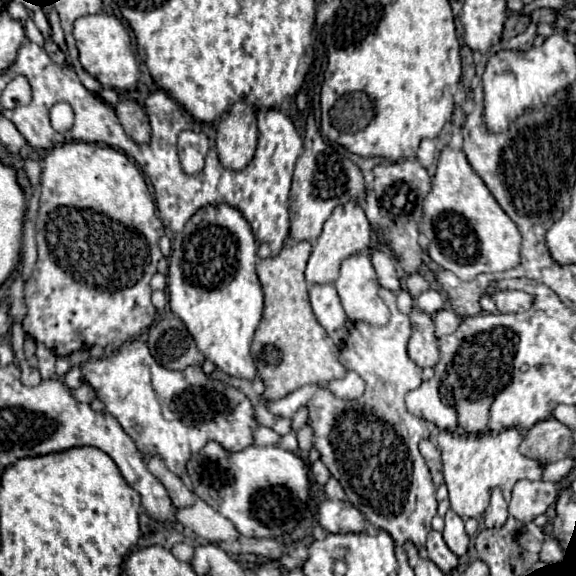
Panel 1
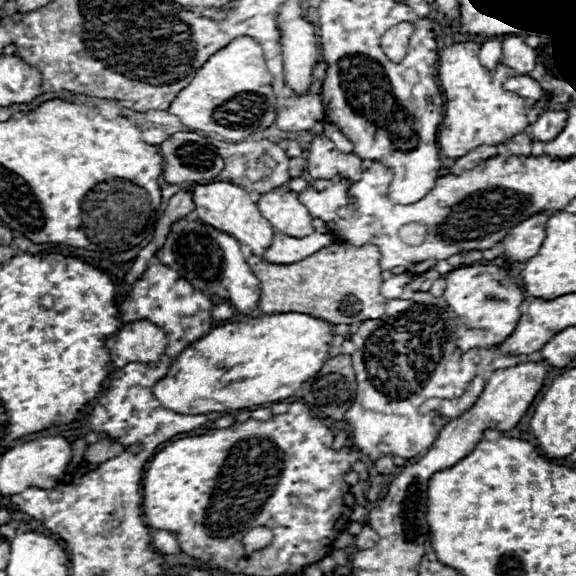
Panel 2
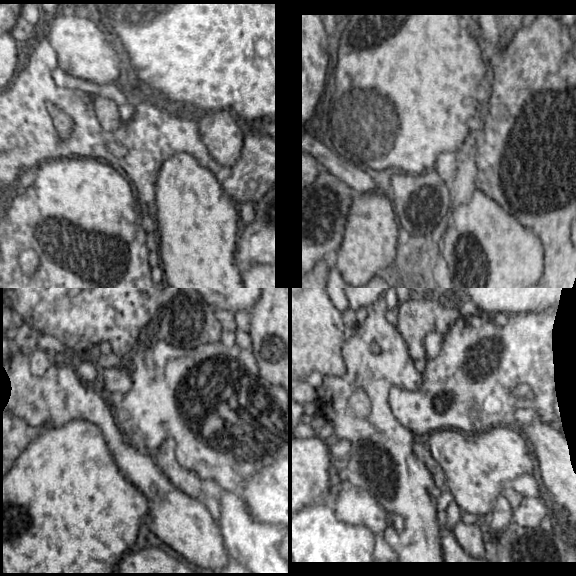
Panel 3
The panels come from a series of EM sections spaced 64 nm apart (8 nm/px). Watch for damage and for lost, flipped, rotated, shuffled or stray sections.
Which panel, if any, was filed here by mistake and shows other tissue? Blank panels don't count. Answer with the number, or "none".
none

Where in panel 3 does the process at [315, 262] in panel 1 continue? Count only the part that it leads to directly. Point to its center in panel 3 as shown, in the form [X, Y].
[369, 242]

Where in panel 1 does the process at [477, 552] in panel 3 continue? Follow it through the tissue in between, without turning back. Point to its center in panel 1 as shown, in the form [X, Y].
[455, 536]

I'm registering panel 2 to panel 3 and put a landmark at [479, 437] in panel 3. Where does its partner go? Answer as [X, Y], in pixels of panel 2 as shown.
[443, 99]

